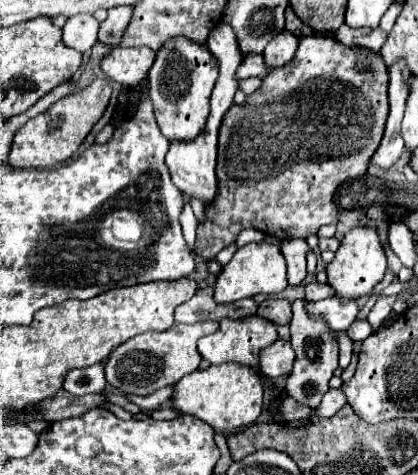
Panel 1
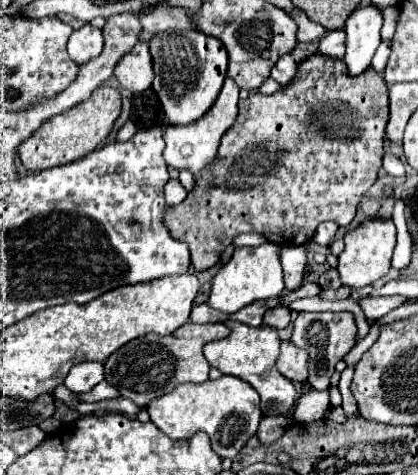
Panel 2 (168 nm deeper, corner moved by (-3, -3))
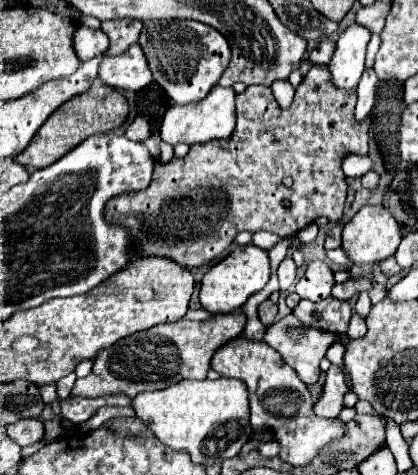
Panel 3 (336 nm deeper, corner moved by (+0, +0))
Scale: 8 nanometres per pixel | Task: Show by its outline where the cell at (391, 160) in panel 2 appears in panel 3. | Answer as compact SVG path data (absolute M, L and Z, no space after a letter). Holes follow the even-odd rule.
M351 154L351 156L347 156L347 158L343 160L343 172L345 172L345 176L349 176L349 178L353 178L353 176L363 176L363 174L367 174L369 170L373 170L373 166L369 166L369 156L355 156L355 154Z

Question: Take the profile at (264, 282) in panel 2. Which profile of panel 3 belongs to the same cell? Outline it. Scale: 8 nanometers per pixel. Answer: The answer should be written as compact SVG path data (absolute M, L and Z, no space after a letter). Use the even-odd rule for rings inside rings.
M245 244L237 246L227 258L211 266L203 280L201 280L201 292L199 292L199 302L201 306L211 312L211 314L231 314L239 312L241 306L247 302L249 296L259 292L271 278L271 264L269 264L269 254L267 250L255 246L255 244Z

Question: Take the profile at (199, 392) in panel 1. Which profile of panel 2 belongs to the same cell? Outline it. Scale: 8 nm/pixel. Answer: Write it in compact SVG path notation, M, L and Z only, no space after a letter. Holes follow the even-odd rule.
M222 375L216 381L204 381L200 385L184 383L160 399L152 399L146 407L150 421L170 439L190 439L198 431L206 433L212 443L212 451L220 459L234 459L248 439L256 433L260 413L258 393L242 379Z

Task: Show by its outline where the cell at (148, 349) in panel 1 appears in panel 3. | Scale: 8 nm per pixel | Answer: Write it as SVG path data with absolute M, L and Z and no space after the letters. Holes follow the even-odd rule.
M217 314L207 322L189 322L183 318L173 324L157 324L145 332L131 334L129 338L123 338L111 348L99 352L93 364L93 372L87 378L77 380L73 394L95 398L123 392L133 398L145 390L163 390L171 384L181 382L183 378L205 380L213 352L233 340L237 334L241 334L243 326L243 314Z

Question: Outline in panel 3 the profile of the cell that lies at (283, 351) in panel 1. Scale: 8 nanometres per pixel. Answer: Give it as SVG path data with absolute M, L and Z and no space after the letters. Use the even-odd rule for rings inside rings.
M289 314L289 316L277 320L275 324L271 324L267 328L265 336L263 336L263 340L281 354L283 362L287 362L305 384L315 384L319 380L319 374L321 374L319 362L325 356L327 348L331 346L333 338L335 336L329 336L329 332L317 332L313 328L301 328L301 322L295 320L293 314Z

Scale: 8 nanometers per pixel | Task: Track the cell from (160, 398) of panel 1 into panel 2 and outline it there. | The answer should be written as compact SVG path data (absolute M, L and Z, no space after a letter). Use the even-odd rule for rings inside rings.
M100 381L100 385L96 385L90 393L84 393L84 395L76 395L80 401L84 403L96 403L96 401L102 401L102 399L112 399L112 397L118 397L118 391L106 383L106 381Z

